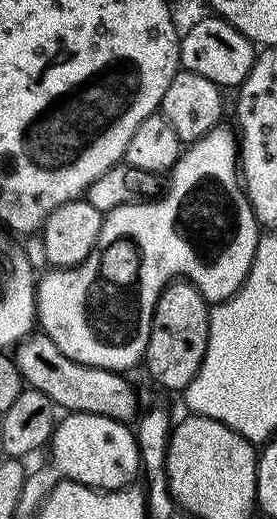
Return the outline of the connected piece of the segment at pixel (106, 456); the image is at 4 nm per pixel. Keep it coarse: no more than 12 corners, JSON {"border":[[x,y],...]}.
{"border":[[65,414],[48,444],[69,481],[106,491],[140,473],[125,422]]}

